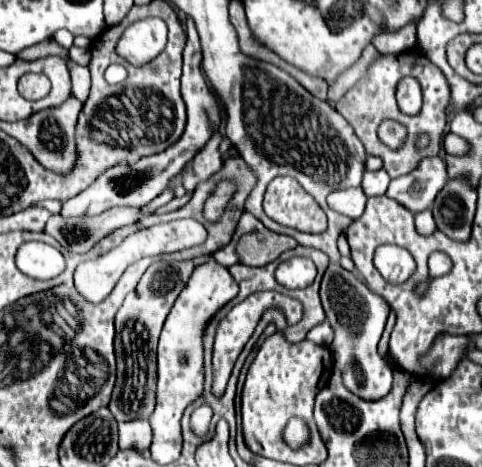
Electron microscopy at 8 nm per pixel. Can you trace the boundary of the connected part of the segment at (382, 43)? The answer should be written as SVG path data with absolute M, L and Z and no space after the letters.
M409 22L409 26L405 26L405 28L379 30L379 34L375 34L371 44L381 54L397 54L397 52L413 48L415 42L417 42L417 38L415 38L415 22Z

